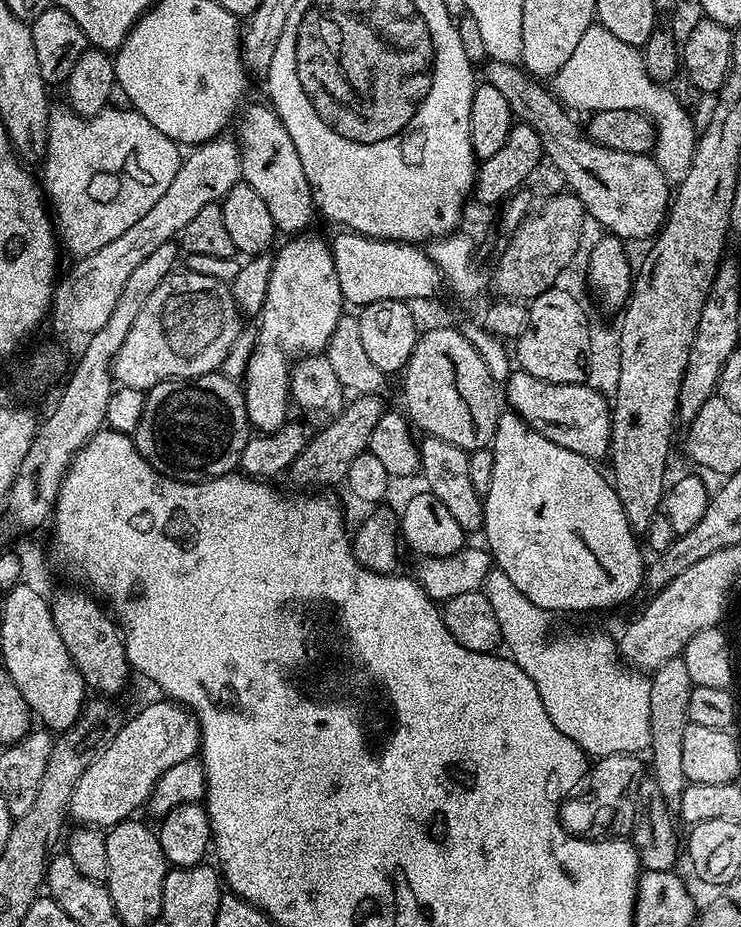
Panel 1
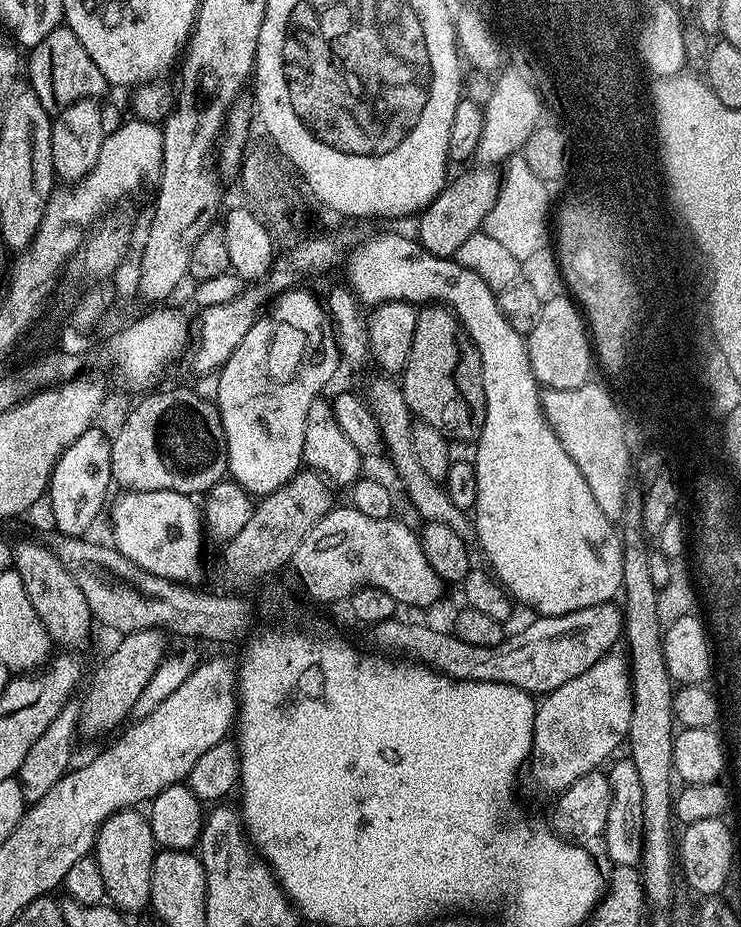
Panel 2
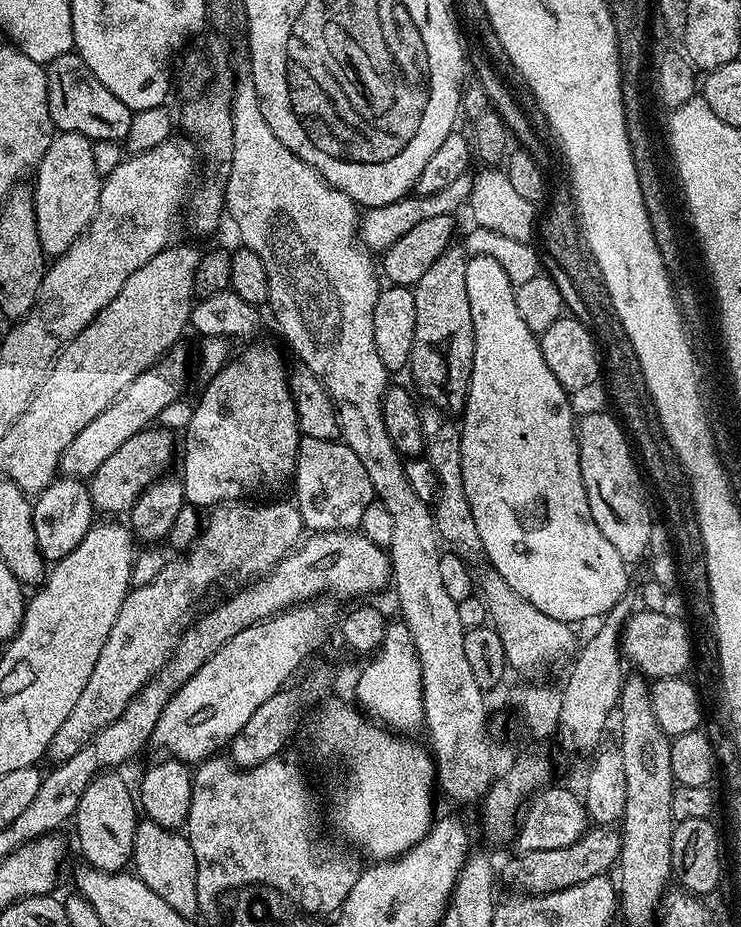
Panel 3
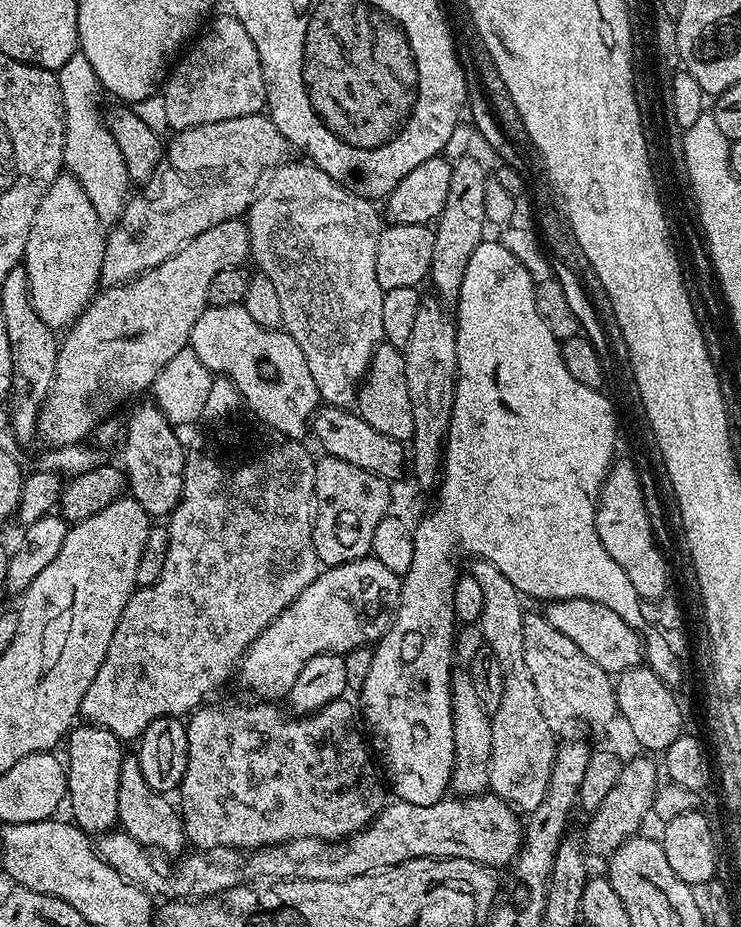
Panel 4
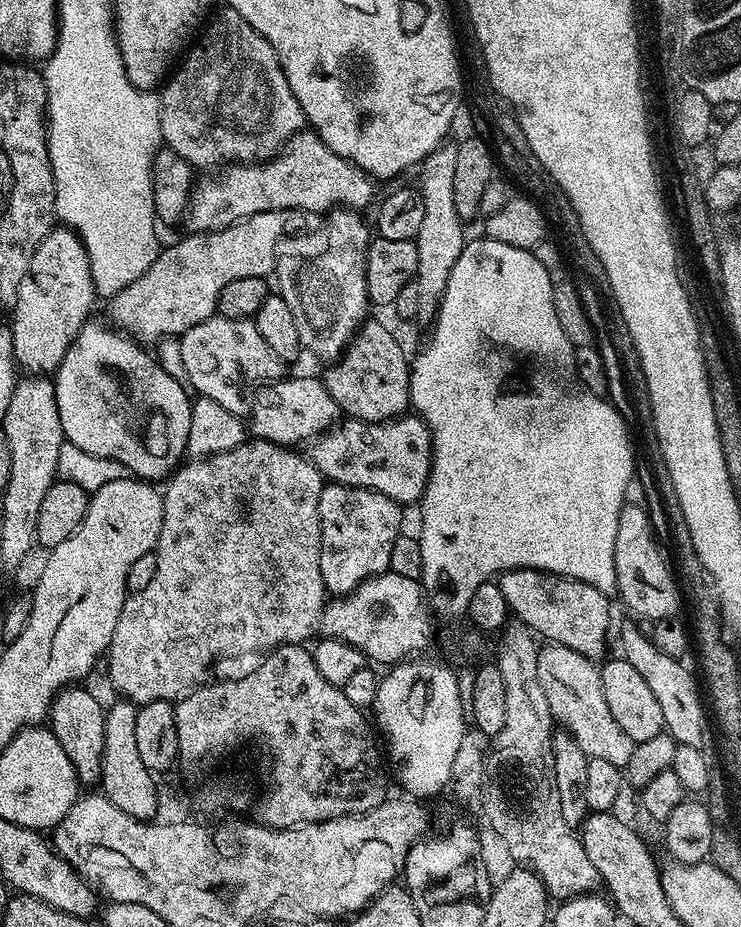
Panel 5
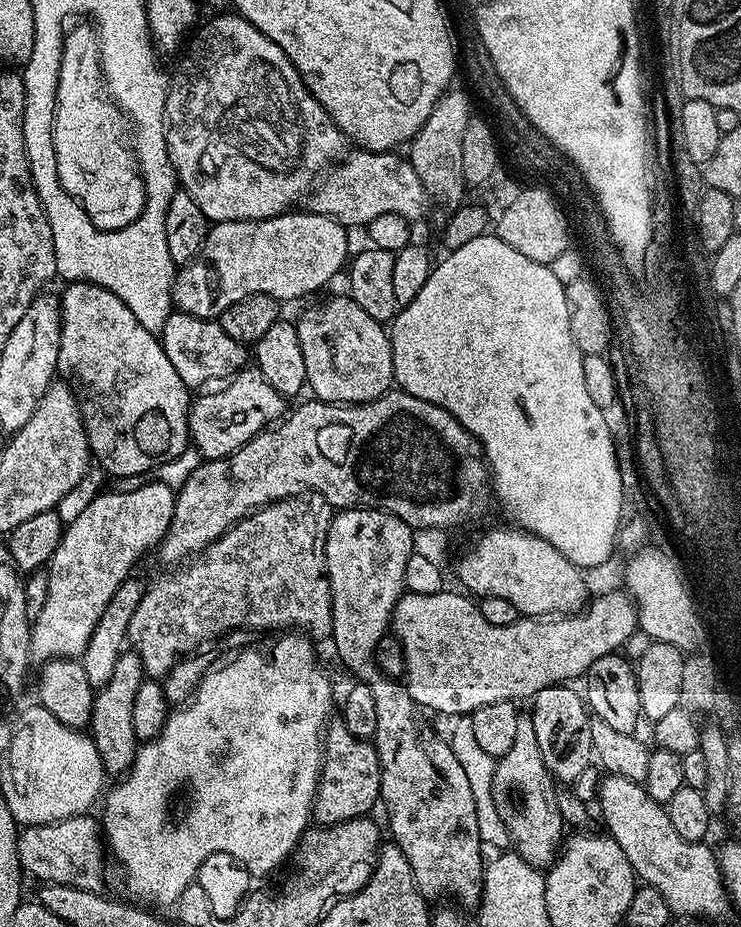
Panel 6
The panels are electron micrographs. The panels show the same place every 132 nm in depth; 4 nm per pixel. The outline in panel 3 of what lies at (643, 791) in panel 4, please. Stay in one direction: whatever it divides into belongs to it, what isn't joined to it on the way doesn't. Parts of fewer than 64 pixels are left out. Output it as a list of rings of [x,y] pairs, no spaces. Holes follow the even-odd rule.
[[[592,826],[578,842],[562,846],[558,850],[534,850],[517,855],[517,860],[508,864],[508,876],[517,884],[519,891],[534,896],[544,896],[548,892],[566,890],[586,882],[586,878],[605,875],[608,867],[620,859],[620,834],[612,826]]]

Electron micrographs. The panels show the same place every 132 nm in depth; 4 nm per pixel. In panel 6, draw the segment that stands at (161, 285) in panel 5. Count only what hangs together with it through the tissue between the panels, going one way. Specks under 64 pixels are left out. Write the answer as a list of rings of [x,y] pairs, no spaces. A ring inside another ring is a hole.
[[[300,210],[265,220],[212,224],[202,250],[176,273],[173,305],[200,320],[216,320],[226,306],[234,306],[250,294],[270,294],[287,302],[326,287],[349,263],[349,229],[329,216],[296,211]]]

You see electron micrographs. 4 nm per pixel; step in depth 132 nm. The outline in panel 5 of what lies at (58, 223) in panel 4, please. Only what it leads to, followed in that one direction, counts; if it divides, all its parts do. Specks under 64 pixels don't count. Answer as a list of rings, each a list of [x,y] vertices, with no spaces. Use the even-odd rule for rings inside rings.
[[[63,226],[53,227],[38,246],[38,250],[34,250],[34,258],[30,262],[26,278],[22,278],[22,286],[18,286],[16,307],[11,313],[13,316],[10,321],[17,365],[28,374],[55,373],[76,335],[89,323],[88,311],[95,300],[98,300],[98,293],[90,274],[90,262],[84,243],[72,229]]]

